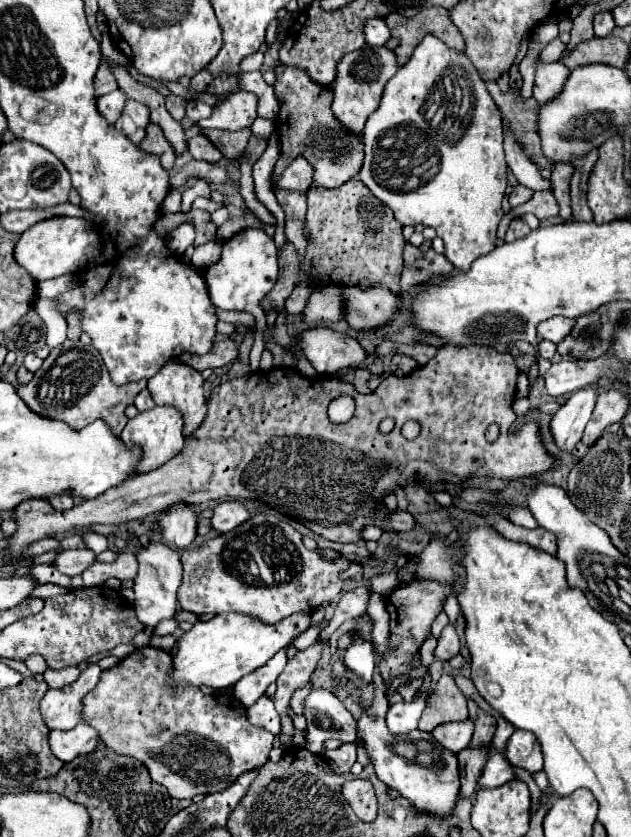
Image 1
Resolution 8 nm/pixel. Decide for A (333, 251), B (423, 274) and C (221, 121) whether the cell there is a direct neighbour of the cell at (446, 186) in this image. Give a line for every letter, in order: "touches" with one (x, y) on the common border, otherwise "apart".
A: touches (380, 200)
B: touches (449, 261)
C: apart

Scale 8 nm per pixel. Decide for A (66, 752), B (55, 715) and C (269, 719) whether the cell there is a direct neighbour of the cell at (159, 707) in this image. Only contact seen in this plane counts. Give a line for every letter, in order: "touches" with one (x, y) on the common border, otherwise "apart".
A: touches (91, 727)
B: touches (87, 693)
C: touches (258, 725)

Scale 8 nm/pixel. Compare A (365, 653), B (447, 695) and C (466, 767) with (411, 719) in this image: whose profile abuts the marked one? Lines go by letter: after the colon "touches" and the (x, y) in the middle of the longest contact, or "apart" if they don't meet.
A: apart
B: touches (421, 712)
C: apart

